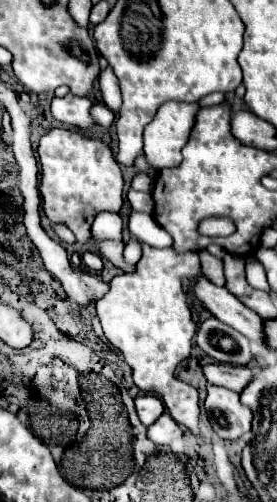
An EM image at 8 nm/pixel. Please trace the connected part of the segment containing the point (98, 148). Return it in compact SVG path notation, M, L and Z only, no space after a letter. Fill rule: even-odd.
M51 129L39 141L41 163L41 197L43 211L51 223L63 223L73 231L81 245L89 243L91 223L97 213L119 213L123 205L123 177L121 167L113 159L113 153L99 139L87 139L67 129Z

